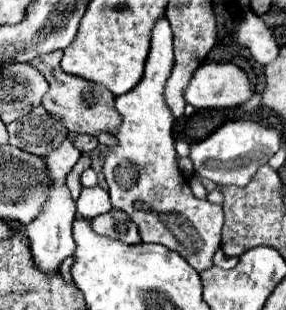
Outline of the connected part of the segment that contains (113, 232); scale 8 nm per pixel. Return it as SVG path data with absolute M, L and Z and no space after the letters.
M113 209L101 217L95 217L91 221L91 227L97 235L103 235L109 239L117 239L117 241L123 241L129 245L141 243L137 225L123 211L117 211L117 209Z

